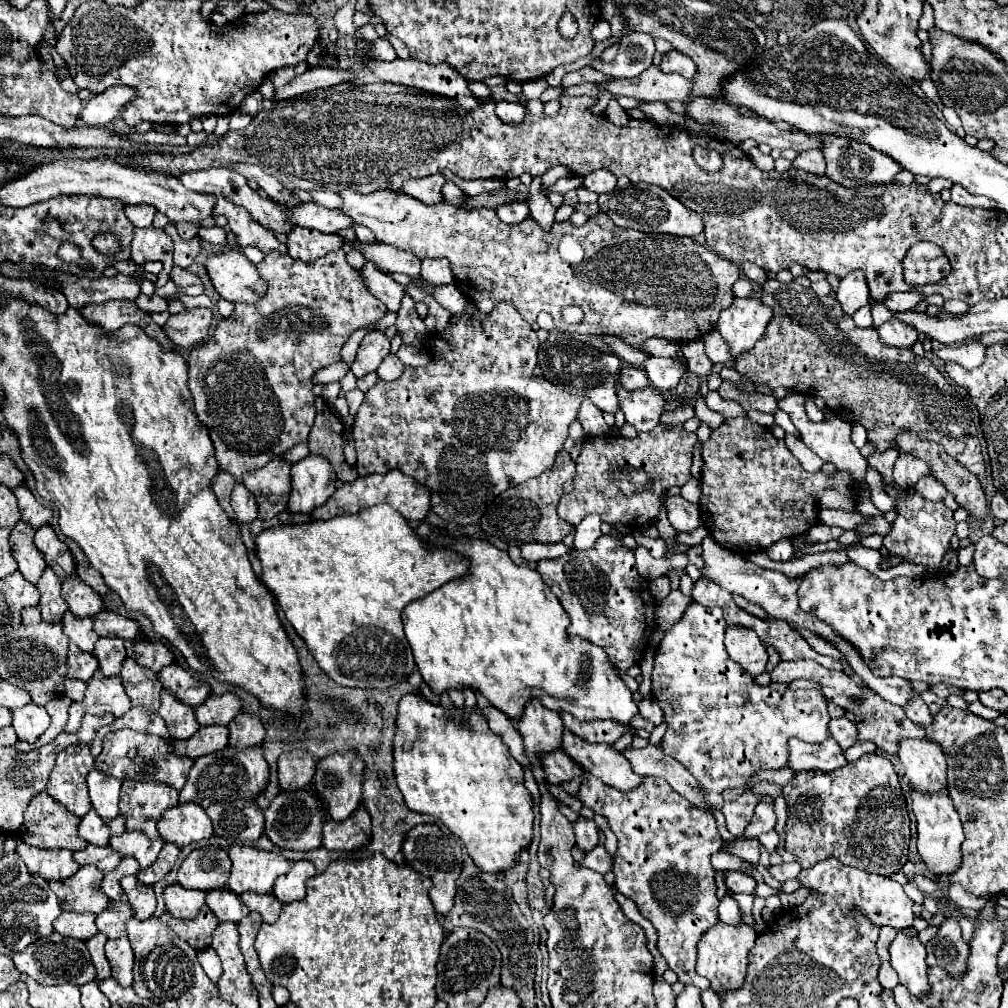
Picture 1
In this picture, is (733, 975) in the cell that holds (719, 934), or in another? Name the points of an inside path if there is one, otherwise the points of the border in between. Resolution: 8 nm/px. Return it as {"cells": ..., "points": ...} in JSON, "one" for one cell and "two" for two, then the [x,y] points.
{"cells":"one","points":[[733,953]]}

